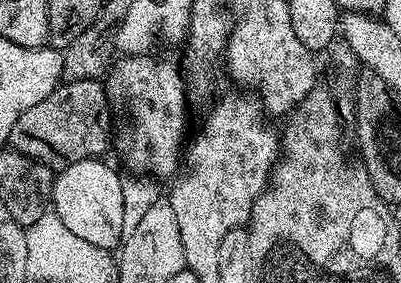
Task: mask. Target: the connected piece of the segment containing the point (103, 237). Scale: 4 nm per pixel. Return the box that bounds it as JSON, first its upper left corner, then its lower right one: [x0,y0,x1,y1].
[51,159,124,252]

